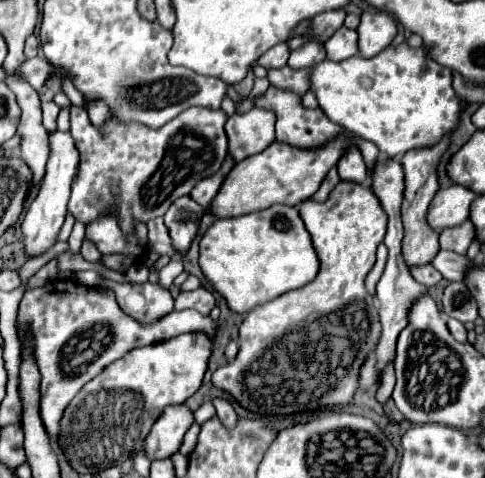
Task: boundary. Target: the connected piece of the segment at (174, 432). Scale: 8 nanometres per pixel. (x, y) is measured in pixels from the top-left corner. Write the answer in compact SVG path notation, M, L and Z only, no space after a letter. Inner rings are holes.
M185 404L165 408L145 440L145 452L149 460L161 460L175 454L191 424L193 412Z

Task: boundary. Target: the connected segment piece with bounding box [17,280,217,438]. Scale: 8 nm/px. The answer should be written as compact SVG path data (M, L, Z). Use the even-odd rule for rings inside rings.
M55 280L49 286L51 288L45 288L45 290L43 290L43 286L35 288L35 290L27 290L21 298L19 312L17 312L17 334L21 340L25 340L25 338L31 340L31 356L35 358L37 368L41 372L39 412L41 412L41 420L43 420L43 426L45 426L49 438L59 438L59 434L61 434L59 420L61 420L65 408L69 406L69 400L73 400L73 396L89 380L99 376L109 364L113 364L115 360L119 360L133 348L149 346L159 340L169 340L169 338L185 334L185 332L207 332L211 338L217 334L217 324L209 316L201 316L199 312L193 312L193 310L171 312L165 318L161 318L161 322L141 324L119 308L119 304L113 296L113 290L99 292L99 290L83 286L83 284L73 284L73 280Z

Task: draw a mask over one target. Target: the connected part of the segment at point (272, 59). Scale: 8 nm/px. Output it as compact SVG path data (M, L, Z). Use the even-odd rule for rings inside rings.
M287 42L274 46L269 49L257 62L253 62L251 66L265 66L267 70L269 68L283 68L287 64L287 58L289 58L290 50Z

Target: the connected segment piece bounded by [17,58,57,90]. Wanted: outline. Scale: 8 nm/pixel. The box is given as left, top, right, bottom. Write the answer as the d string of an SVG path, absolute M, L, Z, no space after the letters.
M33 58L33 60L25 60L19 70L17 76L21 76L23 80L27 80L35 90L39 90L45 80L51 76L51 72L57 72L57 68L51 68L51 64L47 60L41 58Z

